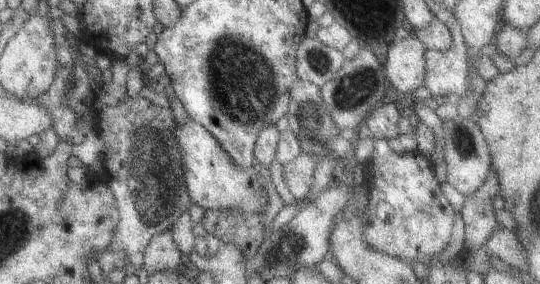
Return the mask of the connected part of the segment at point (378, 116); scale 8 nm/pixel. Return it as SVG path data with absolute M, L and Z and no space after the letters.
M383 101L364 120L368 125L372 137L376 139L390 140L399 136L398 120L400 112L396 105L390 101Z

